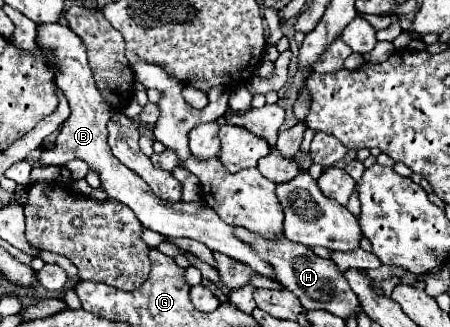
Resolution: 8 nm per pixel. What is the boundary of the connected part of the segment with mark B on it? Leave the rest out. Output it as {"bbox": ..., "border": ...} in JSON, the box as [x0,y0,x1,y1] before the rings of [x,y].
{"bbox":[36,23,278,281],"border":[[[60,23],[38,25],[36,41],[38,41],[38,45],[54,51],[54,59],[60,67],[56,83],[62,89],[62,93],[64,93],[70,109],[72,109],[72,115],[62,125],[62,131],[56,137],[54,149],[44,149],[42,151],[42,161],[46,165],[66,165],[72,159],[82,159],[88,165],[90,171],[96,171],[100,175],[102,189],[108,193],[108,197],[124,203],[126,207],[130,207],[134,211],[134,215],[138,217],[138,221],[142,221],[142,225],[146,229],[152,229],[156,233],[168,235],[168,237],[188,237],[188,239],[200,241],[210,251],[224,253],[234,261],[250,265],[250,269],[254,269],[258,275],[268,277],[272,281],[278,281],[276,273],[274,273],[274,267],[268,265],[268,261],[262,261],[250,249],[250,245],[244,245],[244,241],[240,241],[234,235],[234,229],[230,225],[226,225],[206,203],[200,203],[200,201],[184,203],[184,201],[180,201],[180,203],[172,205],[172,203],[160,201],[154,193],[150,193],[150,187],[138,175],[134,175],[134,171],[126,169],[126,165],[122,165],[110,153],[106,125],[108,125],[110,117],[114,115],[114,109],[110,109],[110,103],[106,103],[106,99],[100,97],[98,87],[94,83],[94,77],[92,77],[92,71],[90,71],[88,61],[86,61],[86,47],[70,27],[64,27]]]}

